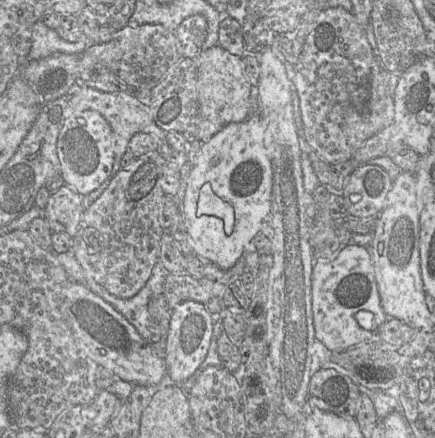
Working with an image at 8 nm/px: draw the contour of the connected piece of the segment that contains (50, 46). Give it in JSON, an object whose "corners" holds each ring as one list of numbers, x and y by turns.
{"corners":[[41,20,32,26,31,48,23,63,46,58,53,54,78,54,86,49,86,39,68,42,59,37,55,29,48,28]]}

